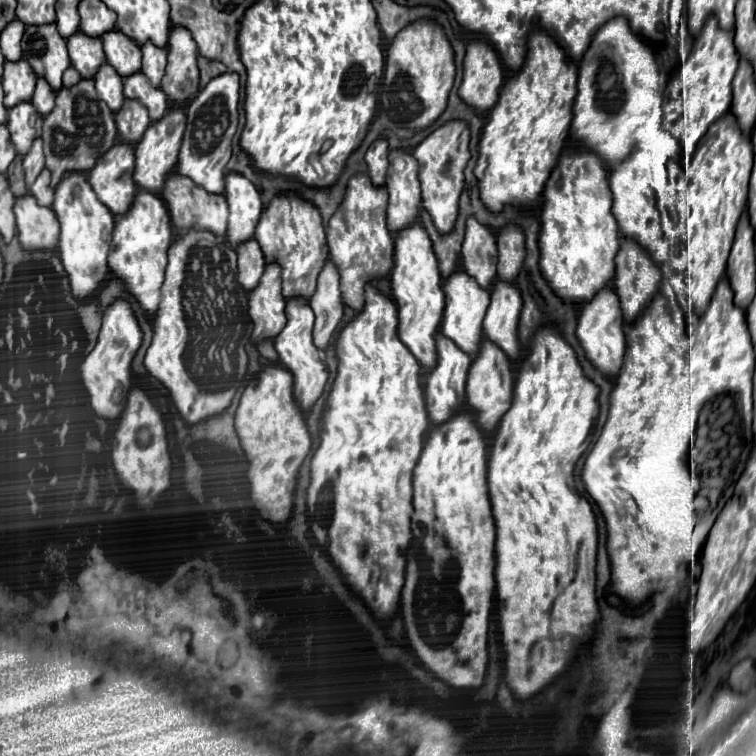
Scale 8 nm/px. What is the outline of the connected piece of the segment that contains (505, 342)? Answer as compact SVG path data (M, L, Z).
M498 282L490 290L490 306L484 318L484 334L498 344L510 358L520 352L518 320L522 310L522 296L512 282Z

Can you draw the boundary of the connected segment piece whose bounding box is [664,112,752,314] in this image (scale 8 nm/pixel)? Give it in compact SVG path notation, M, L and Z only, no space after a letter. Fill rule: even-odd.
M726 112L726 116L718 118L718 122L714 122L714 126L706 132L702 146L698 146L690 164L682 166L682 160L678 160L678 170L680 176L676 178L676 184L680 184L682 194L676 194L670 222L664 222L664 232L670 242L670 282L676 292L682 282L682 300L690 300L694 314L700 314L706 310L718 280L726 272L736 222L746 208L748 180L752 170L750 140L742 130L736 128L736 118ZM712 140L716 140L716 146L710 150L708 144Z

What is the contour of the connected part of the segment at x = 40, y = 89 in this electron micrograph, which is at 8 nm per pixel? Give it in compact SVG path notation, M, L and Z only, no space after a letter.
M38 78L36 80L36 90L34 90L34 96L32 96L34 108L42 116L46 116L54 108L54 100L56 100L56 94L54 94L54 90L50 90L50 86L46 86L46 78Z

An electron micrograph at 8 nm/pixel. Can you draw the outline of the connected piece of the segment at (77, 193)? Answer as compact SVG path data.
M66 174L62 182L54 188L52 210L60 222L58 254L62 266L70 278L72 294L78 298L92 296L108 280L108 244L114 228L114 214L96 198L90 184L86 184L86 174Z

